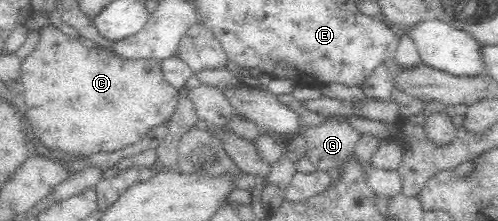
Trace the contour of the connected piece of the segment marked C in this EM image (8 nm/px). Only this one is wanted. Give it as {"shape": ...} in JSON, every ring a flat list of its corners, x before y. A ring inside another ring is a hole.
{"shape":[[53,25,41,28,41,30,38,30,38,33,38,45,21,63,20,79,24,84,23,94,25,94,24,100,25,106,27,107,27,119,29,119,28,122,31,124,31,128,33,128,33,134,35,134,35,138,37,138,43,146,46,146,52,152,61,150,61,152,73,154,73,156,91,156,91,154,99,154,99,152,114,152,115,150,121,150,121,148,127,148,127,146,132,146,139,140,145,138,147,131,155,129,157,126,167,125,171,116,175,113,175,110,177,110,180,92,165,80,160,60,154,58,129,60,101,46,81,43,79,39,73,39,69,35,65,35]]}

